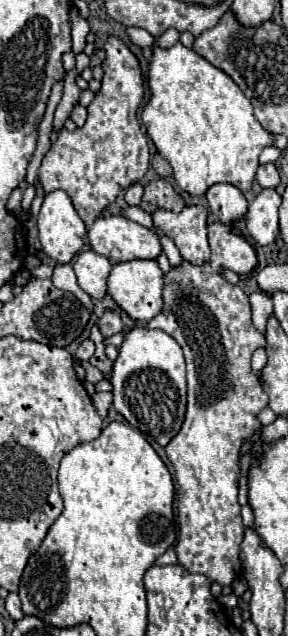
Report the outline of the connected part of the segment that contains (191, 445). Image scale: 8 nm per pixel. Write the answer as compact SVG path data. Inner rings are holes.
M223 223L209 225L209 245L211 245L209 263L205 263L203 267L183 263L181 267L173 267L171 273L165 275L163 311L155 319L151 319L147 327L169 333L181 345L187 361L187 387L189 387L187 415L181 431L165 447L177 479L177 511L179 511L179 541L175 545L177 559L189 573L201 573L209 581L215 581L219 585L231 585L241 571L239 545L243 541L245 531L241 519L241 505L237 501L241 447L255 431L263 427L257 421L257 415L261 409L269 405L269 397L265 395L265 391L259 385L259 379L251 371L251 355L257 347L265 345L265 335L251 325L251 305L243 289L239 285L231 285L219 275L221 267L233 269L239 275L251 273L257 265L253 247L243 237L231 233L231 227Z

